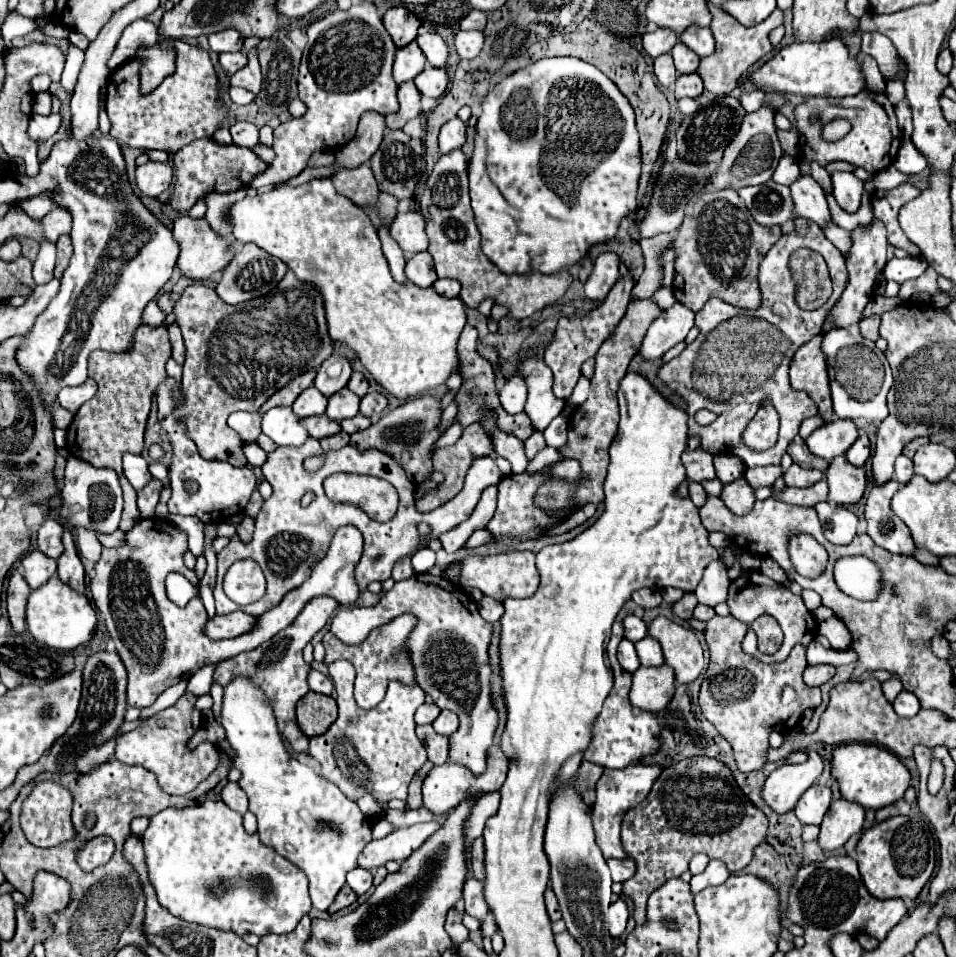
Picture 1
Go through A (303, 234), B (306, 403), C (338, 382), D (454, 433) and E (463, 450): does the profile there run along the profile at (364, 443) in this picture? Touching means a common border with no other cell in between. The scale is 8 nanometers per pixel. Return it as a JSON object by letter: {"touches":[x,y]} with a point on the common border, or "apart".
{"A":{"touches":[417,396]},"B":"apart","C":"apart","D":{"touches":[436,441]},"E":{"touches":[432,461]}}

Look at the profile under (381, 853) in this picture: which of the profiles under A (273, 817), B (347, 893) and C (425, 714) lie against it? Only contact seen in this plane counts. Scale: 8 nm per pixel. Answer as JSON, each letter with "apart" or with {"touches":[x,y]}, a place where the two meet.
{"A":{"touches":[361,852]},"B":"apart","C":"apart"}

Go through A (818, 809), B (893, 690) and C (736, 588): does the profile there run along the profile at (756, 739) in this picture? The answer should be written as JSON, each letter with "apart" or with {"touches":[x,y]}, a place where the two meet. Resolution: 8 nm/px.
{"A":"apart","B":"apart","C":{"touches":[755,656]}}

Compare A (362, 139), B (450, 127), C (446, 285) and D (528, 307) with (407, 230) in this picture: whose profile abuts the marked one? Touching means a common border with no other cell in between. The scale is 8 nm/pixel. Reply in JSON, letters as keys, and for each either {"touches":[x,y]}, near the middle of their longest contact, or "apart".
{"A":"apart","B":"apart","C":"apart","D":{"touches":[425,227]}}

